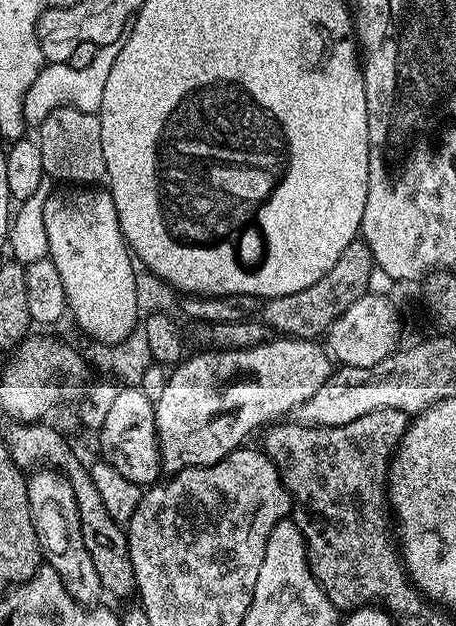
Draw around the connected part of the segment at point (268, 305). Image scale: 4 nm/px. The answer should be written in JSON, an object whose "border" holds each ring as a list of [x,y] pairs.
{"border":[[[356,240],[344,248],[340,260],[336,260],[336,264],[332,264],[332,268],[324,272],[316,284],[301,292],[292,292],[292,296],[265,299],[260,306],[261,321],[282,336],[317,339],[329,329],[332,320],[339,318],[347,308],[356,304],[356,300],[360,300],[360,296],[368,293],[369,272],[374,266],[374,257],[366,243]]]}

